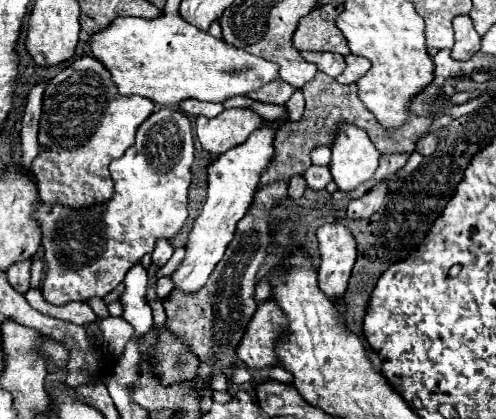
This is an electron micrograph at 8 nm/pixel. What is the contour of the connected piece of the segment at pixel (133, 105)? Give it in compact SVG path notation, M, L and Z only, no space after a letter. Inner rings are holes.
M80 56L58 72L46 86L38 144L40 152L32 164L32 172L40 190L40 200L44 204L62 204L66 208L86 208L94 204L106 204L114 194L114 182L110 178L108 166L112 160L124 156L124 152L134 144L134 134L138 126L154 112L154 102L140 96L122 96L112 84L110 72L94 56Z

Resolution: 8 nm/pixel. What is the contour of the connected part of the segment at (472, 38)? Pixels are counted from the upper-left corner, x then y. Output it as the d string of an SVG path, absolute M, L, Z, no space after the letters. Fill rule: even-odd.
M456 16L454 20L456 44L452 48L454 60L470 60L480 50L480 34L476 34L470 16Z

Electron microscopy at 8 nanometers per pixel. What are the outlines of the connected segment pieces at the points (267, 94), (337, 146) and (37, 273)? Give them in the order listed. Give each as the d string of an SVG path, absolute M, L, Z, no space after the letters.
M272 80L264 88L260 88L258 92L252 92L248 96L254 100L260 100L260 102L268 102L268 104L286 104L294 92L296 92L296 88L292 88L290 84L284 84L284 80Z
M342 124L340 132L336 134L336 142L330 150L330 172L340 192L348 194L360 184L372 180L380 162L380 154L362 128Z
M35 257L31 266L30 288L40 288L44 275L45 265L43 260Z

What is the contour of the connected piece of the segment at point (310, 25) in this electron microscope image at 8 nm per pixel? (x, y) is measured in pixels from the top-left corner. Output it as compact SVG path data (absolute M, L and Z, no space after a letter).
M326 4L314 8L304 16L292 36L294 48L316 50L316 52L338 52L342 56L350 54L348 44L342 44L342 32L336 26L336 16L342 12L342 4Z

